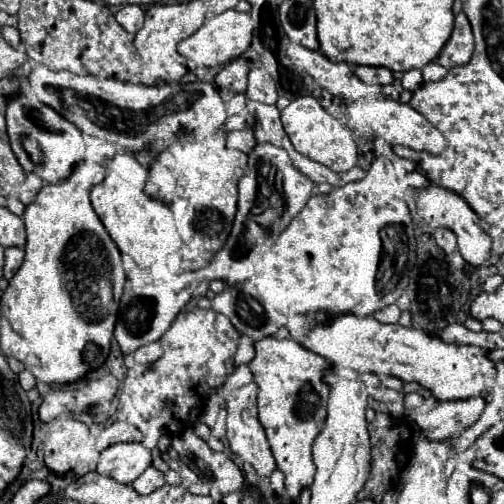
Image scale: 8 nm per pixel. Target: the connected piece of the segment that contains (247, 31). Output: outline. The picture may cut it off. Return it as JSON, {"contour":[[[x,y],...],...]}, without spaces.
{"contour":[[[233,8],[233,10],[221,12],[221,14],[209,14],[205,24],[195,34],[191,34],[179,42],[179,52],[183,56],[195,60],[197,64],[217,66],[231,58],[241,56],[251,46],[251,38],[253,38],[251,16],[247,12],[239,12]]]}

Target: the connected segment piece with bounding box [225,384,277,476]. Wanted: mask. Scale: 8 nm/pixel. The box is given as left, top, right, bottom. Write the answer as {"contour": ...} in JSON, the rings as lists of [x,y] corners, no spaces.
{"contour":[[[245,384],[245,386],[241,386],[239,390],[235,390],[235,392],[231,392],[227,396],[227,400],[225,400],[225,408],[227,408],[225,432],[227,432],[231,452],[239,454],[245,462],[249,462],[259,476],[269,476],[277,468],[277,464],[273,460],[273,452],[269,448],[269,440],[265,436],[265,430],[263,430],[263,426],[261,426],[261,422],[257,418],[255,400],[257,400],[255,384]]]}

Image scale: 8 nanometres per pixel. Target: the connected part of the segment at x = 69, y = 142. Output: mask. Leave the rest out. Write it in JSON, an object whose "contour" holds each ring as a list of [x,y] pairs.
{"contour":[[[15,92],[5,98],[5,118],[7,118],[7,138],[17,162],[25,172],[35,172],[45,182],[63,180],[71,168],[81,160],[81,152],[87,150],[91,138],[87,140],[81,130],[65,120],[55,108],[39,102],[37,98],[27,98],[23,92]]]}

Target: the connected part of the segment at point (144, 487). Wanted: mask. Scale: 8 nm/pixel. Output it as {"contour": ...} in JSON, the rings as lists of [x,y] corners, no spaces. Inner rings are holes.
{"contour":[[[149,466],[133,484],[131,484],[139,494],[151,494],[157,488],[165,486],[165,474],[157,470],[155,466]]]}

